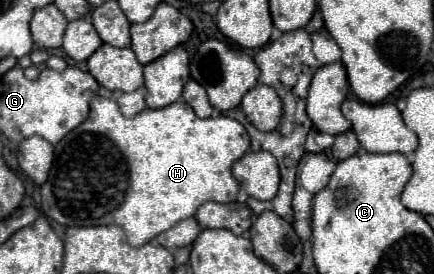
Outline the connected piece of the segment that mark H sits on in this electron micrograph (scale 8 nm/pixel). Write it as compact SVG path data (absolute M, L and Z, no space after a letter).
M95 96L91 100L89 118L55 146L55 166L51 168L47 184L41 186L43 214L63 226L117 224L125 228L131 246L141 246L179 220L195 216L203 202L235 202L239 182L233 178L231 166L249 147L249 134L243 124L225 114L217 118L199 118L183 100L181 104L173 102L157 110L145 108L133 118L125 118L115 100Z

